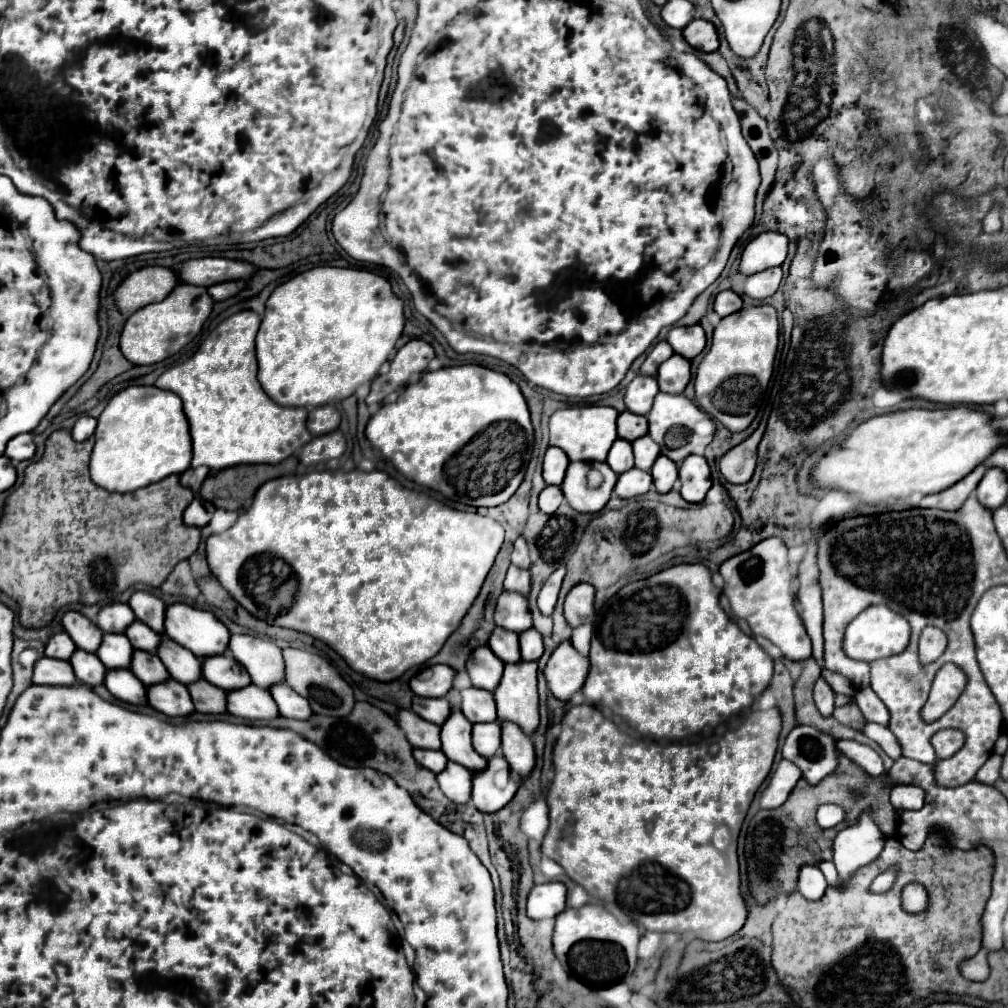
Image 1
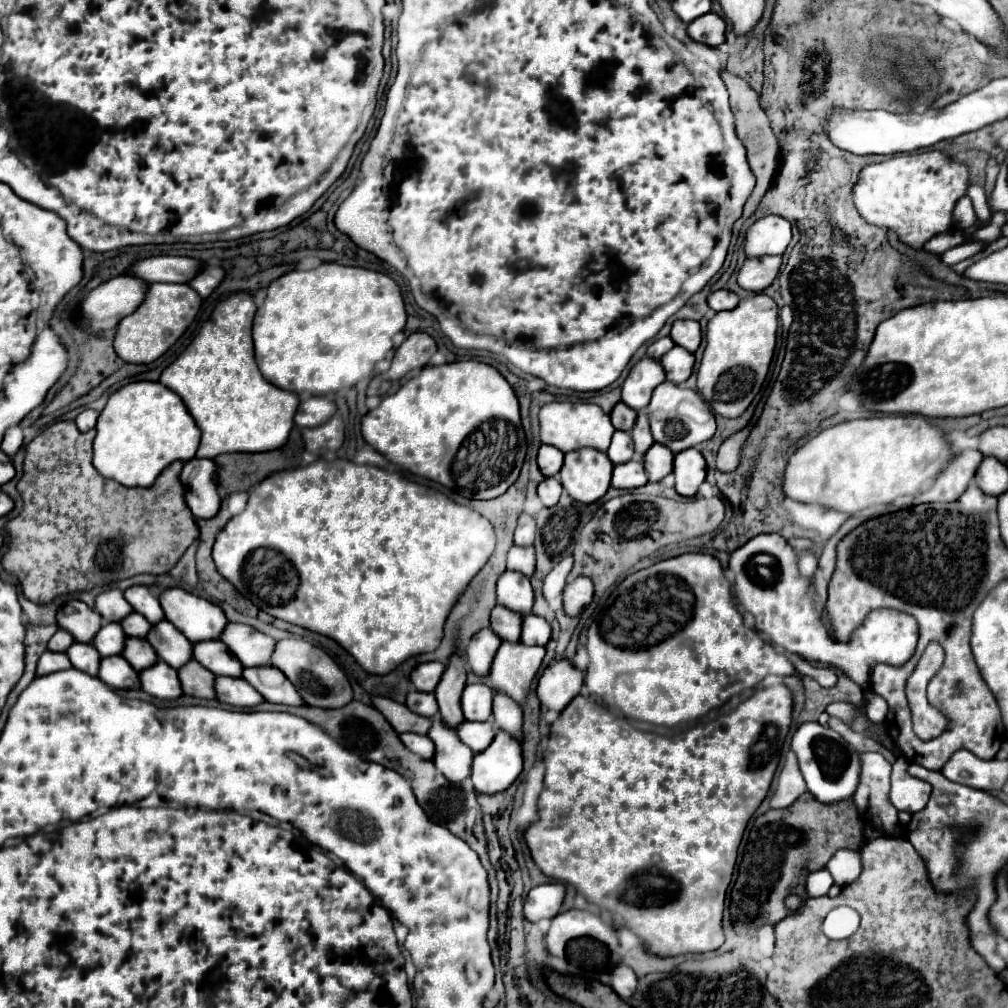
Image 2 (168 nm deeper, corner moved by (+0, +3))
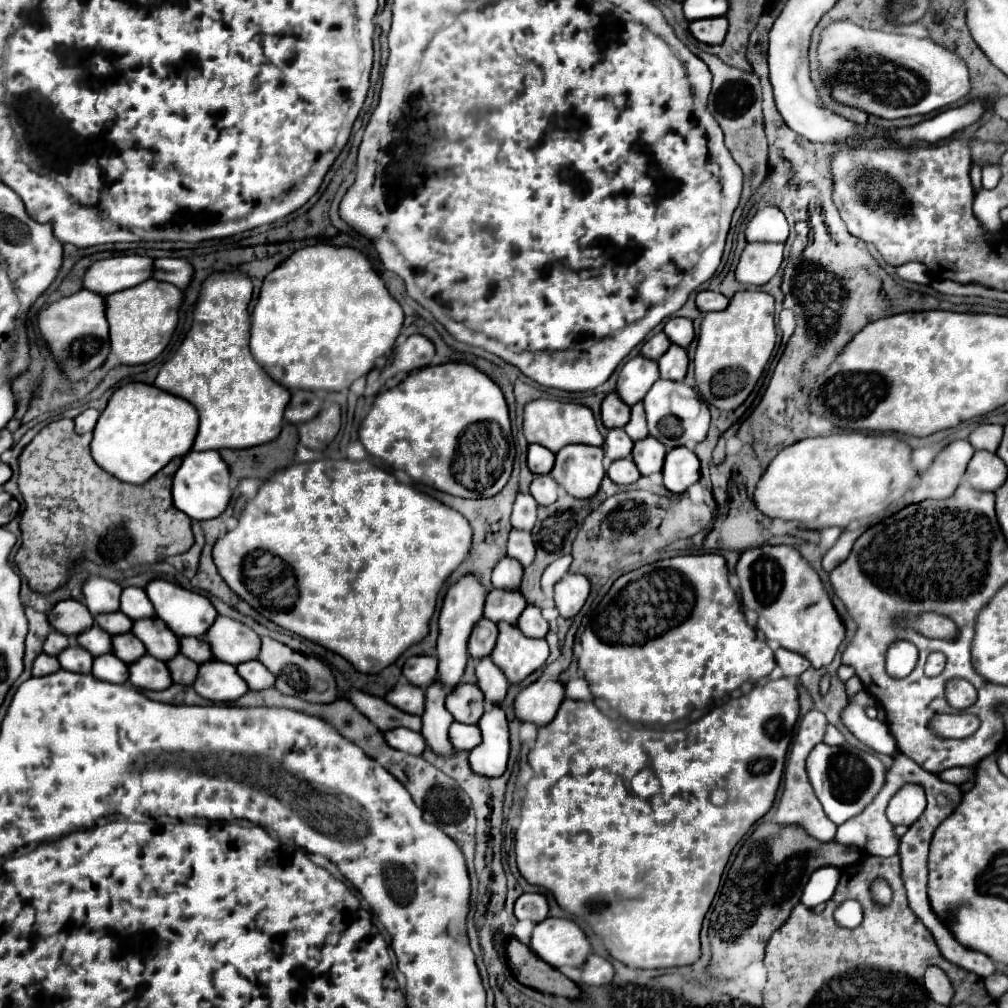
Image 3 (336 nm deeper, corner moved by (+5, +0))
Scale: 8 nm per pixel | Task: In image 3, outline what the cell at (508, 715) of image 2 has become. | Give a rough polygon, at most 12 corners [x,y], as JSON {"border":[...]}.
{"border":[[489,656],[477,660],[487,706],[503,702],[509,684]]}

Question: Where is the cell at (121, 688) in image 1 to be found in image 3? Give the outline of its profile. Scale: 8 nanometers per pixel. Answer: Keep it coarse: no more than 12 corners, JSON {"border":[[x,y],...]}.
{"border":[[109,652],[93,660],[93,676],[123,684],[127,664]]}

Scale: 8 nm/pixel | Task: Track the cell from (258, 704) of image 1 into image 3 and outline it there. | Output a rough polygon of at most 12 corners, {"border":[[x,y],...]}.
{"border":[[199,664],[193,688],[213,702],[233,702],[249,690],[235,666]]}

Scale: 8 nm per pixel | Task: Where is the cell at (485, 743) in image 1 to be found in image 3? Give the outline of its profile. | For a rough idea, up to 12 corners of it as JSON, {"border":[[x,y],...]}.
{"border":[[453,722],[449,740],[455,750],[473,750],[481,742],[477,726]]}

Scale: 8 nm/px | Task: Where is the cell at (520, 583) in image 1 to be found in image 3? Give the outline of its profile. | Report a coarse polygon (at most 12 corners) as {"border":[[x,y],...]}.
{"border":[[513,528],[507,556],[527,568],[535,558],[531,532]]}

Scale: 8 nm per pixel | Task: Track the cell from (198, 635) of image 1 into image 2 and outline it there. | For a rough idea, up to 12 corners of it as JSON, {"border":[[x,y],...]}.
{"border":[[166,589],[160,605],[190,643],[214,641],[228,625],[218,605]]}

